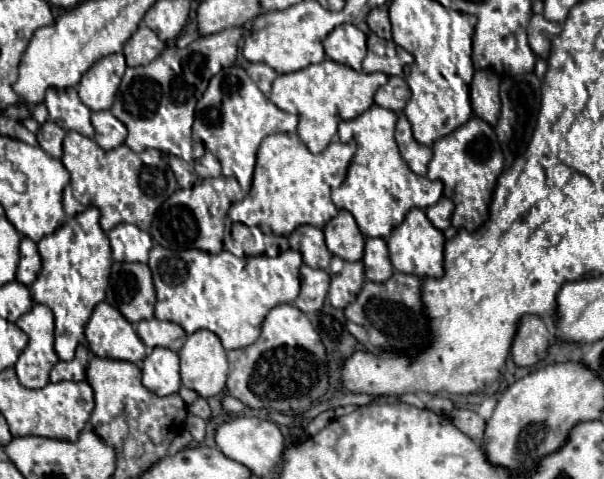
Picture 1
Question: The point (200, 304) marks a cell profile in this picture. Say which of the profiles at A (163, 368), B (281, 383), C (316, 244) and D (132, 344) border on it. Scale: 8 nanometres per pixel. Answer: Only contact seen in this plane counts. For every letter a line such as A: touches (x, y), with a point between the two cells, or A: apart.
A: apart
B: touches (261, 326)
C: touches (299, 254)
D: apart

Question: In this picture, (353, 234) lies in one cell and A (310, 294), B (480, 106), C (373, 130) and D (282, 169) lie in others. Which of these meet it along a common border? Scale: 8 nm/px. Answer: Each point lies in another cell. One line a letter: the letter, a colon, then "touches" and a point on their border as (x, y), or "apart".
A: apart
B: apart
C: touches (355, 221)
D: touches (331, 218)

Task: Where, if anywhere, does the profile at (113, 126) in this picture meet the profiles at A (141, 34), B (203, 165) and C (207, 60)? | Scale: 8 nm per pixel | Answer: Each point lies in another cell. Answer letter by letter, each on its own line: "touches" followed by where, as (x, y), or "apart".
A: apart
B: apart
C: touches (122, 124)

